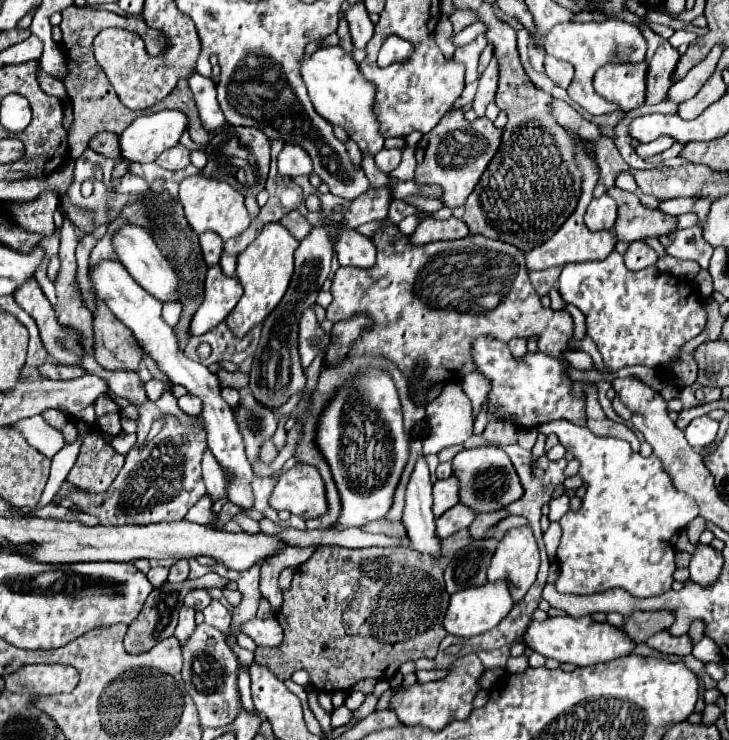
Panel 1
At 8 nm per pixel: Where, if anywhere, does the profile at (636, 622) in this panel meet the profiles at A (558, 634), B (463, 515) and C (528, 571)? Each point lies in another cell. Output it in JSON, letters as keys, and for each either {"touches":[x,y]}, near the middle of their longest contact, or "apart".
{"A":{"touches":[628,635]},"B":"apart","C":"apart"}

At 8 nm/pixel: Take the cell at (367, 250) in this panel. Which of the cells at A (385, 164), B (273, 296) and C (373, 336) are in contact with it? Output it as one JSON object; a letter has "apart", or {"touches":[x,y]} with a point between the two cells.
{"A":"apart","B":"apart","C":{"touches":[365,268]}}

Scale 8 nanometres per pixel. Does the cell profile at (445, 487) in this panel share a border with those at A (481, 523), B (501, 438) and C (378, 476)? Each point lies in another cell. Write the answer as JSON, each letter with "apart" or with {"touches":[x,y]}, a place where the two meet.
{"A":"apart","B":"apart","C":"apart"}

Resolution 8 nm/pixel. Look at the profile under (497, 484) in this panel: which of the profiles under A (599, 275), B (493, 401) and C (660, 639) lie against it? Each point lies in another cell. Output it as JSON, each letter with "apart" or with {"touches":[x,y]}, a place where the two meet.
{"A":"apart","B":"apart","C":"apart"}

